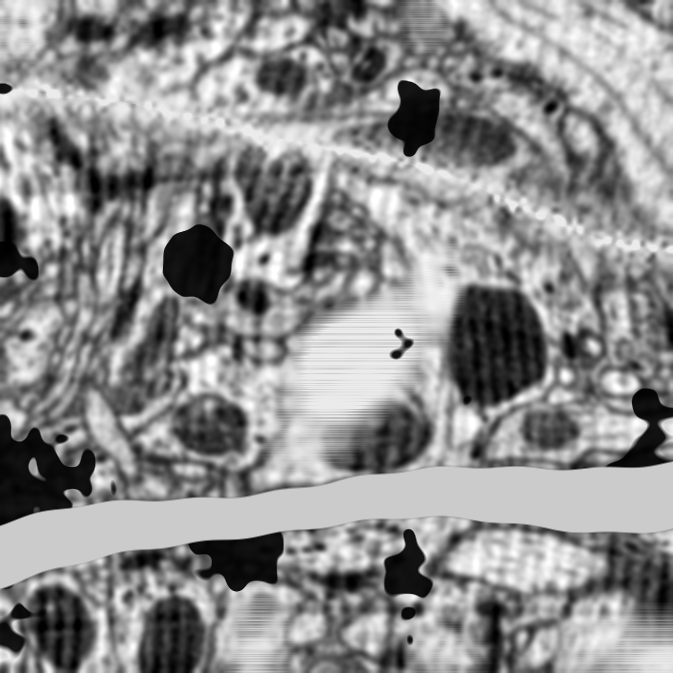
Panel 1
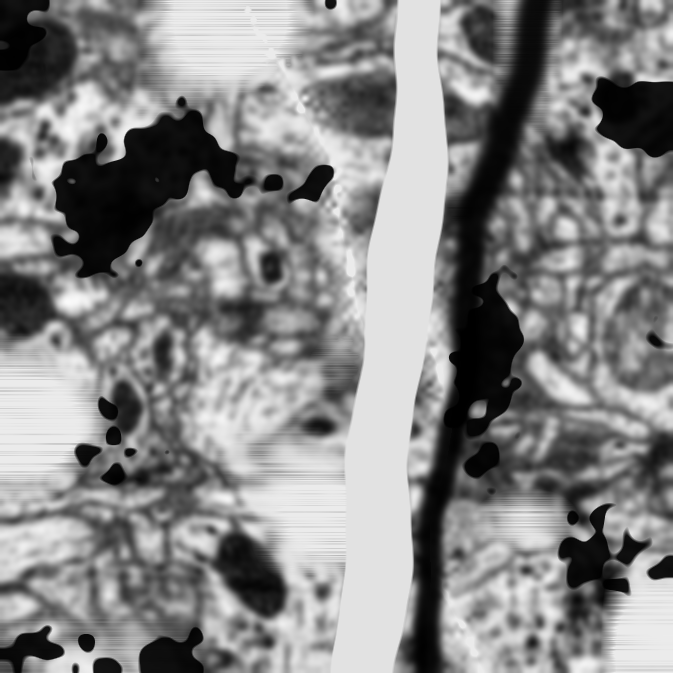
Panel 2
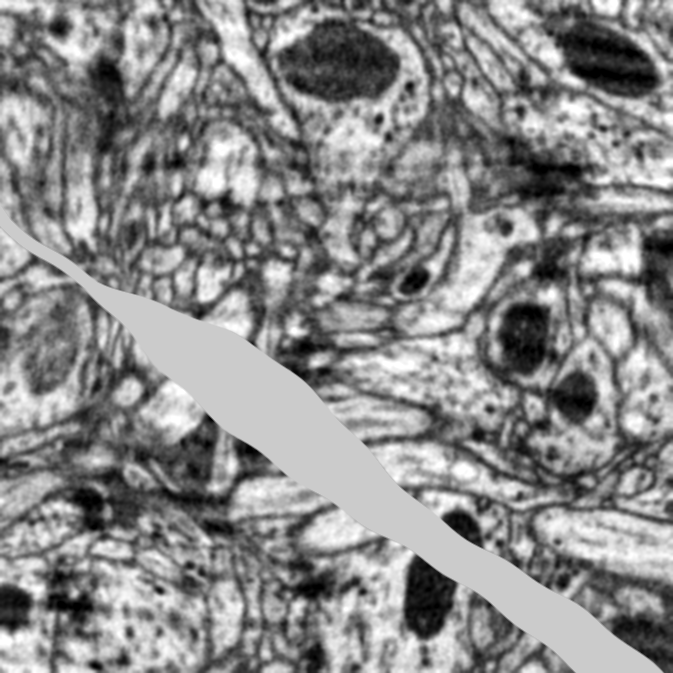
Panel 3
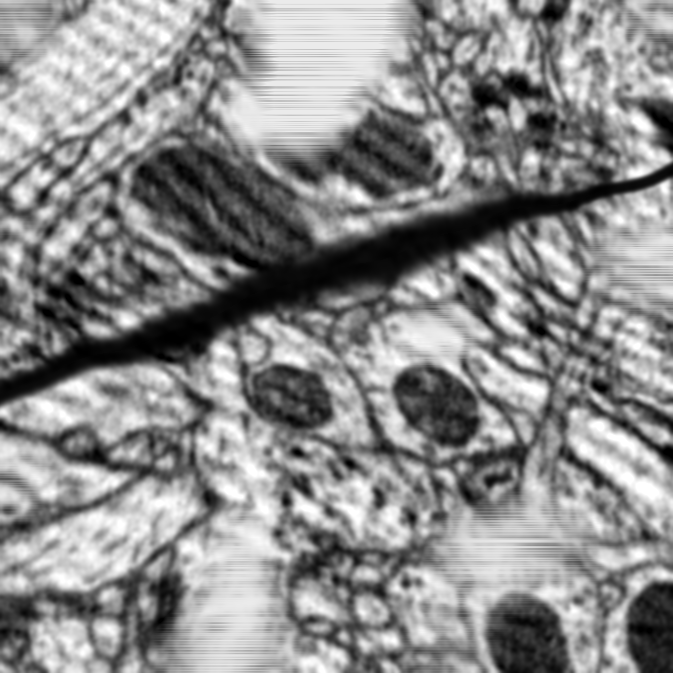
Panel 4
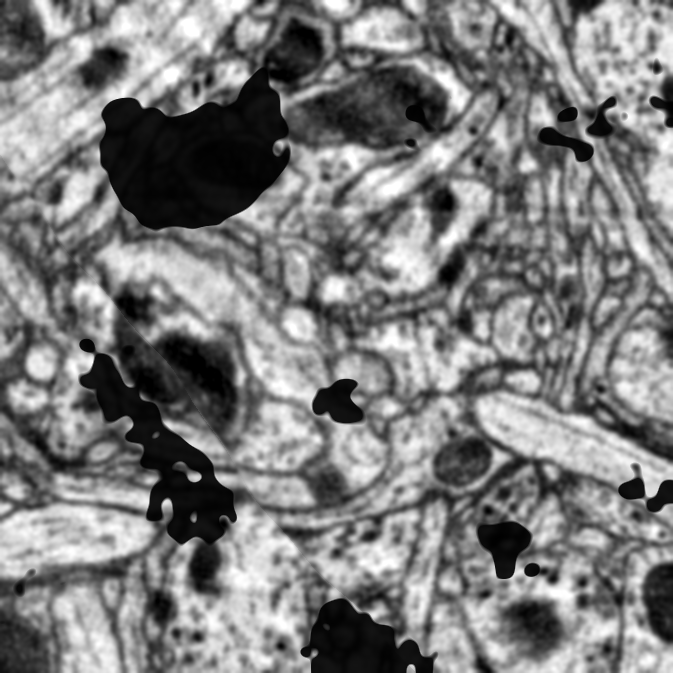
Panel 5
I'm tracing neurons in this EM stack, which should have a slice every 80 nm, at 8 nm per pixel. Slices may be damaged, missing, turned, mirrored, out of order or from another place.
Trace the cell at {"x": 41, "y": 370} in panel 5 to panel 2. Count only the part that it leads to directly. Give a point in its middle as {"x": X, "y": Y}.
{"x": 109, "y": 343}

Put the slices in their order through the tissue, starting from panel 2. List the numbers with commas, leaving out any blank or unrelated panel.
2, 3, 5, 4, 1

